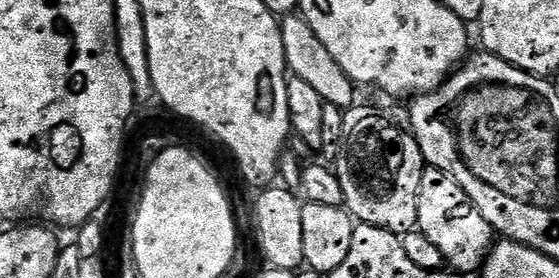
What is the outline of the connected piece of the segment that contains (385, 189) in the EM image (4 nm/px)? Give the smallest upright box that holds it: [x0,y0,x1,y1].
[334,104,426,236]

